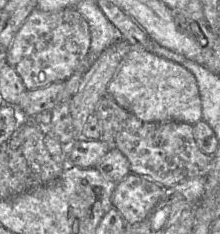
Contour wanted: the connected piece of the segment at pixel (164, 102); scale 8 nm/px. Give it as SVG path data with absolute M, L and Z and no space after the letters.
M131 48L127 52L108 84L107 93L143 122L184 122L194 125L202 119L202 103L195 76L182 65L142 48Z

